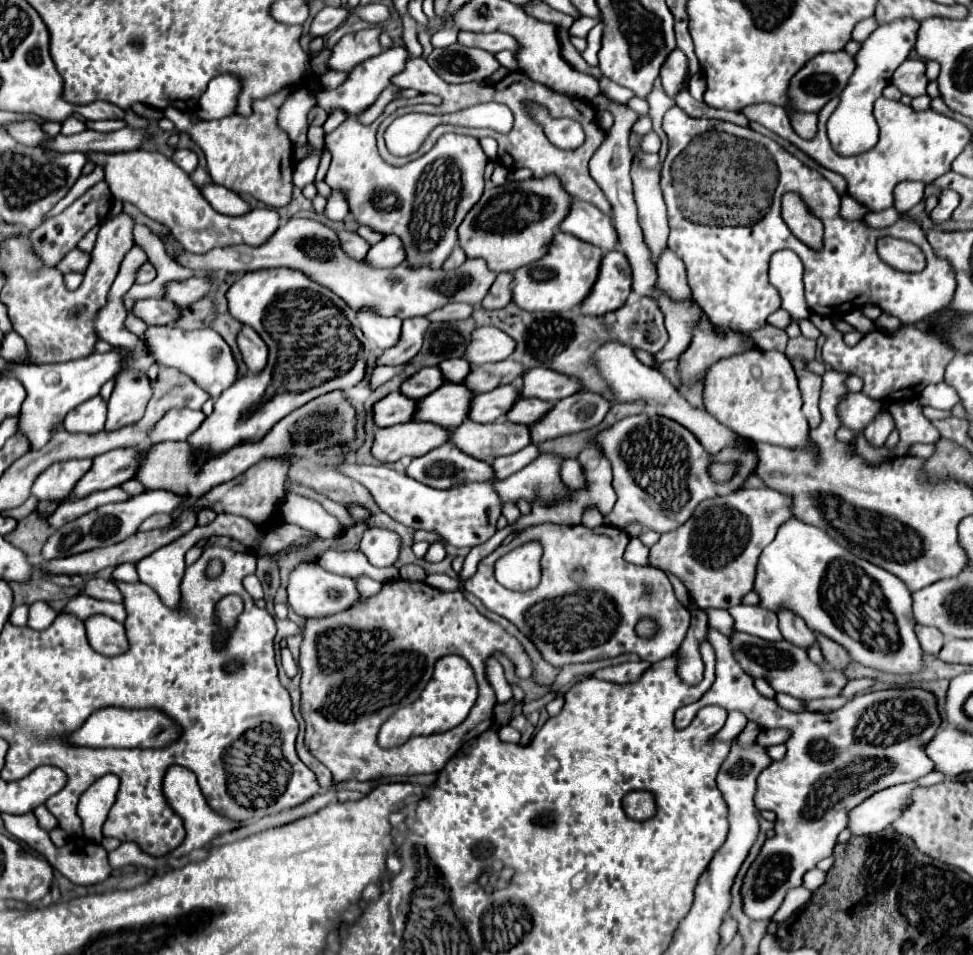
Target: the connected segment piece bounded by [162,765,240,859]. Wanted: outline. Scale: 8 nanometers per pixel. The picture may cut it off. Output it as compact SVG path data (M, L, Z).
M173 765L168 769L163 779L163 793L172 809L182 817L184 827L188 831L186 833L186 841L178 849L174 849L172 857L176 857L176 859L184 857L192 849L200 849L200 847L210 845L210 841L214 837L220 837L220 835L230 833L230 831L234 831L234 829L240 827L238 821L232 821L232 819L228 819L228 817L212 811L212 807L206 803L206 797L202 795L202 791L200 791L200 787L196 783L196 775L192 775L188 769L184 769L178 765Z

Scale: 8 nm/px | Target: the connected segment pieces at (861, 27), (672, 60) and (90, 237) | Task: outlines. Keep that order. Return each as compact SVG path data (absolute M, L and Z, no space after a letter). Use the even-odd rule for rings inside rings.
M868 17L868 19L860 21L860 23L854 27L852 39L854 39L854 41L860 41L860 43L862 43L864 39L868 39L868 35L870 35L874 29L878 29L878 21L876 21L874 17Z
M674 49L660 69L662 87L670 97L674 97L676 91L684 87L684 79L688 79L688 59L680 49Z
M98 225L94 227L94 229L90 229L82 239L80 239L80 243L78 243L78 249L80 251L84 251L84 253L90 253L92 249L94 249L94 241L96 241L96 235L98 235Z

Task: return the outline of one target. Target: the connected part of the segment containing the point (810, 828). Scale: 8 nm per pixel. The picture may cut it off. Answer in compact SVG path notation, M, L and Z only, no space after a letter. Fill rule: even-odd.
M710 629L708 643L716 651L716 681L700 701L676 711L674 725L684 729L696 711L706 705L720 705L726 711L744 711L748 719L764 729L792 731L786 743L786 757L774 761L757 779L756 808L776 813L776 835L774 839L766 839L742 887L744 913L750 919L768 921L782 905L786 891L800 887L804 873L814 869L820 859L832 855L838 845L838 835L848 827L848 813L856 805L886 787L916 781L934 771L934 763L926 755L926 745L942 725L938 699L928 689L900 687L856 695L834 713L792 713L756 691L752 677L746 675L734 659L728 637ZM882 759L892 763L892 773L882 773L880 767L876 767Z

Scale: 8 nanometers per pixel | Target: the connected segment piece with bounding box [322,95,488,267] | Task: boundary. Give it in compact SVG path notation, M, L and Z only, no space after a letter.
M436 95L396 99L372 125L362 125L356 117L346 117L346 121L324 139L322 151L330 151L332 155L326 183L334 191L342 191L346 195L350 213L360 225L368 225L384 235L398 235L404 243L408 263L432 263L432 267L440 267L458 243L458 225L482 197L484 167L488 157L476 137L448 133L416 161L402 167L388 165L378 155L376 129L380 121L398 107L418 103L440 105L442 99Z

